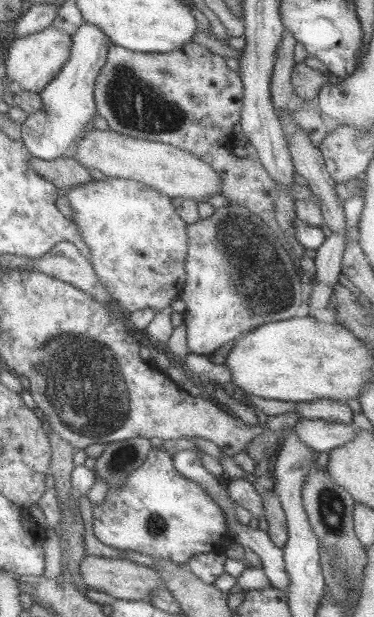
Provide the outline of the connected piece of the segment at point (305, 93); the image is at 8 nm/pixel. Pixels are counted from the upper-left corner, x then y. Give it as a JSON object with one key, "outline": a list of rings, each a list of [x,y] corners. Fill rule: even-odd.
{"outline":[[[304,62],[295,63],[292,67],[292,72],[290,75],[295,98],[300,101],[314,102],[320,87],[328,83],[329,74],[333,73],[330,73],[329,71],[325,73],[313,70],[312,68],[305,66]]]}

